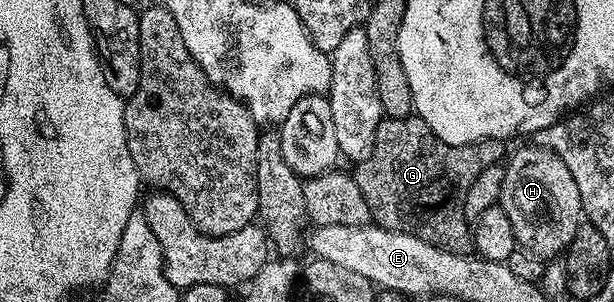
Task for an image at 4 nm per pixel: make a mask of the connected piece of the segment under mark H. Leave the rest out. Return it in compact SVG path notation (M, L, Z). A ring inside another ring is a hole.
M533 144L509 155L502 172L500 205L512 220L519 247L538 258L554 260L565 255L576 232L584 225L580 188L572 180L564 160L552 152Z

